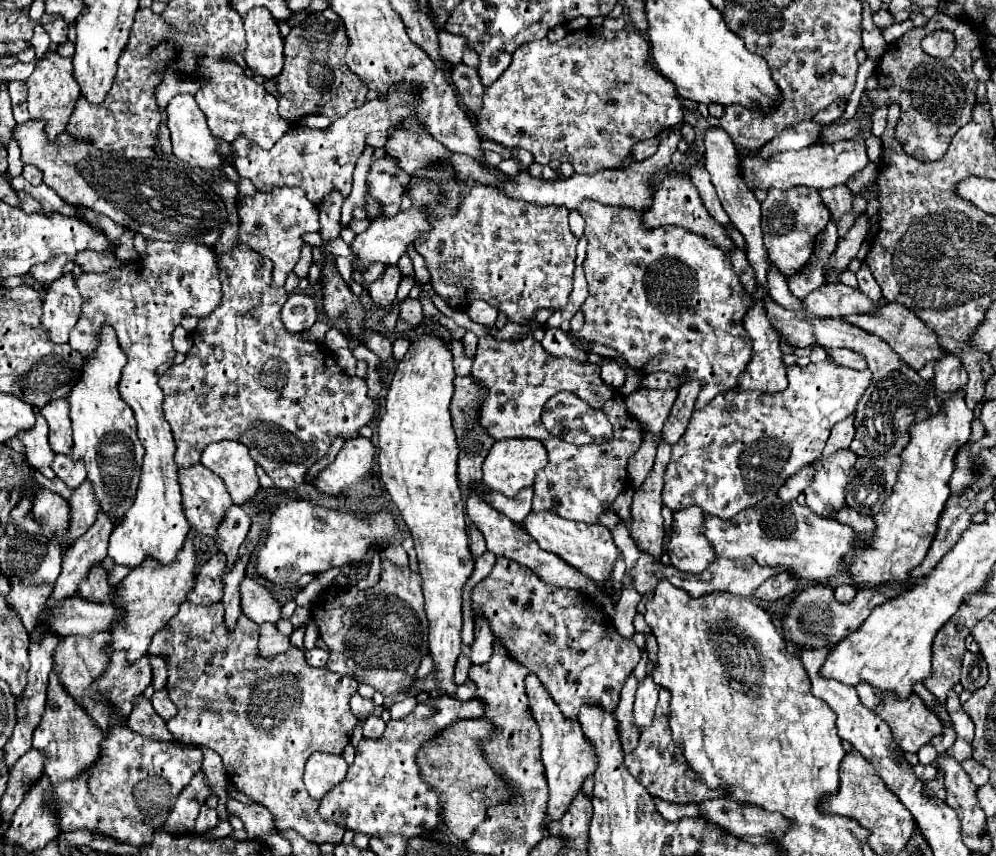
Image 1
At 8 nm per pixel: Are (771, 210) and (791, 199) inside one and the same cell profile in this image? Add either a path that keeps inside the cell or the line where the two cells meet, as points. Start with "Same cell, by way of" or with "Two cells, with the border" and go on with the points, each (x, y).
Same cell, by way of (782, 209)

